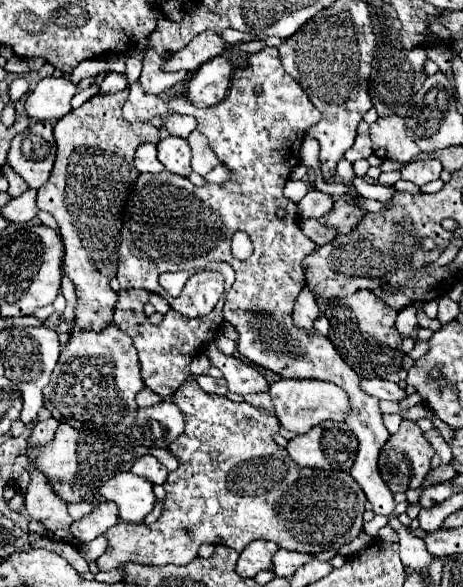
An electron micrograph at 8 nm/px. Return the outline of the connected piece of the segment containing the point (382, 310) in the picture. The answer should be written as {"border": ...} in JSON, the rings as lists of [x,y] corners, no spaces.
{"border":[[[361,290],[355,296],[345,296],[345,300],[331,300],[325,306],[325,316],[331,324],[329,340],[341,354],[341,358],[361,376],[377,376],[391,382],[399,382],[399,370],[403,368],[401,336],[395,328],[397,312],[383,304],[373,292]]]}

